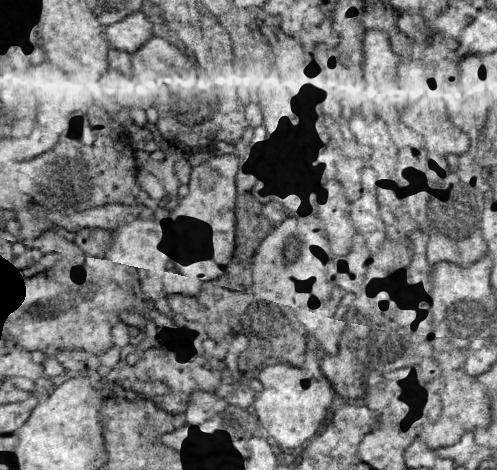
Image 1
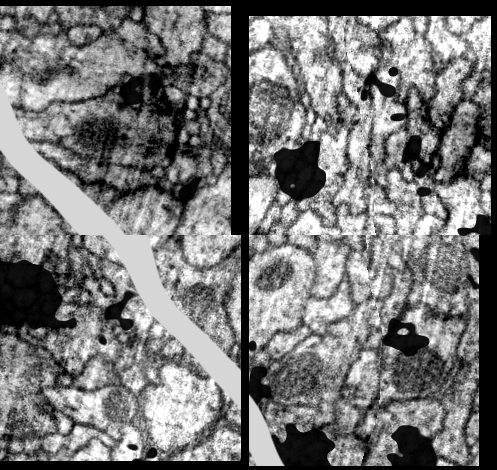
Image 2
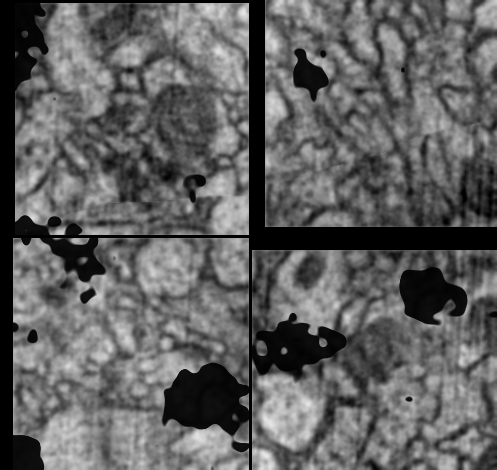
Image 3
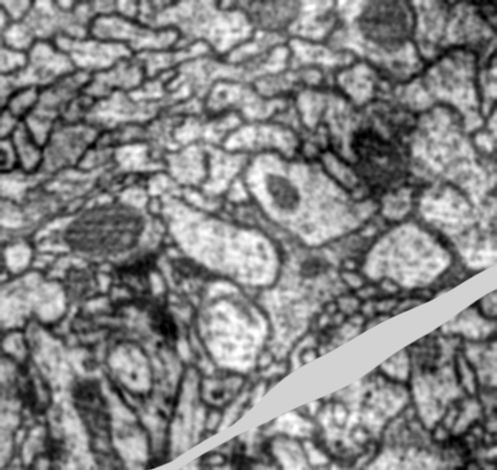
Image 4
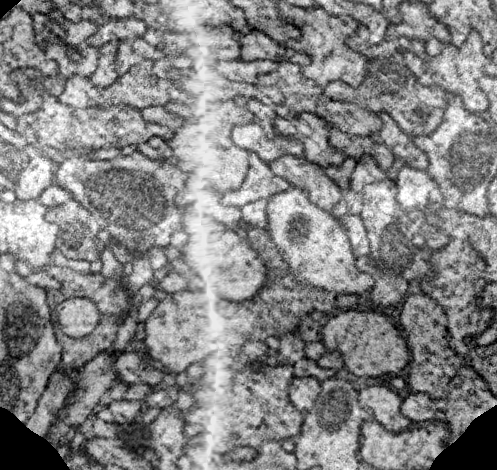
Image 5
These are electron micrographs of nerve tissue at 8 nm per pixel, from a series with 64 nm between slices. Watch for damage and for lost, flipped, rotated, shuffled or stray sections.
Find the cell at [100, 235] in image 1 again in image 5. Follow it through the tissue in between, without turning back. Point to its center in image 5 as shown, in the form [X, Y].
[131, 368]

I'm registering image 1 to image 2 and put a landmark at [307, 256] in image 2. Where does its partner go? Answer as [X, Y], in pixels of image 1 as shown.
[310, 224]

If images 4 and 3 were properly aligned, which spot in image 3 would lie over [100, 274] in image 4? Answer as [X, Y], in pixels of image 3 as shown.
[134, 140]

